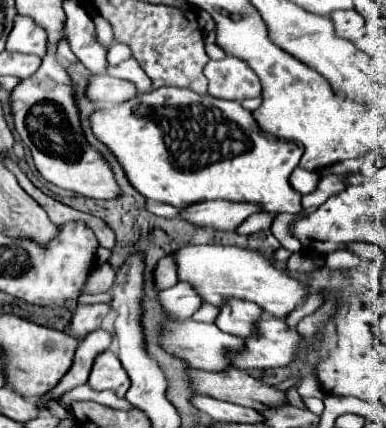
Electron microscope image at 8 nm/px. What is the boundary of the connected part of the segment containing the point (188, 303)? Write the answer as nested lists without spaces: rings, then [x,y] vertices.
[[[176,283],[170,289],[158,291],[156,295],[162,311],[166,317],[174,317],[176,321],[186,321],[194,315],[194,311],[202,305],[200,297],[196,297],[196,293],[192,293],[192,289],[188,289],[188,285],[180,285]]]

